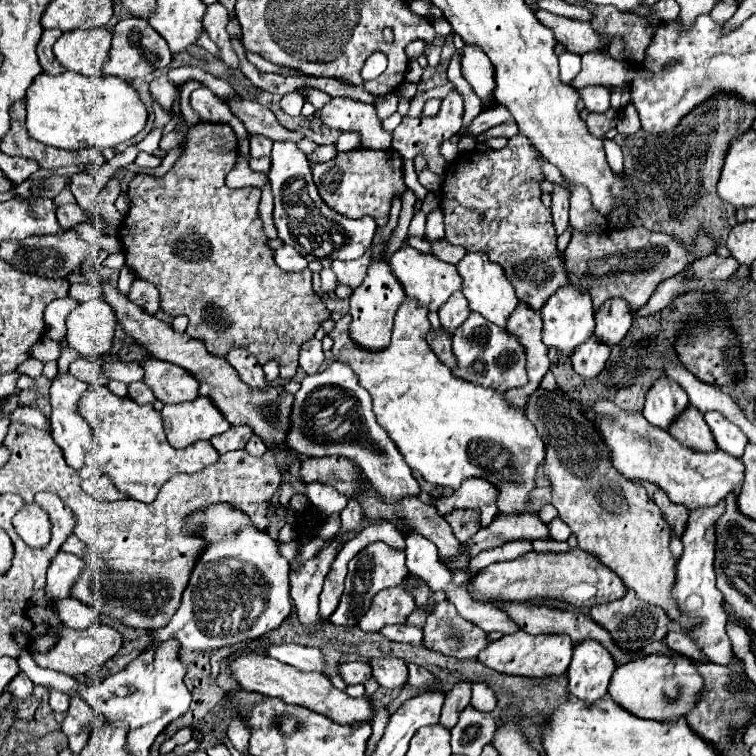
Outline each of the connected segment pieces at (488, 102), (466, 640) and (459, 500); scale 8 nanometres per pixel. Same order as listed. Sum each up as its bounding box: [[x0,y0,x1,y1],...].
[[462,46,494,110],[424,600,488,658],[434,478,498,526]]

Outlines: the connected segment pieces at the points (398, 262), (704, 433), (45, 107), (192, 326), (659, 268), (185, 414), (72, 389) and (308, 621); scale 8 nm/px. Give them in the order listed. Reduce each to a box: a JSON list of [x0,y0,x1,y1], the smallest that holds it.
[[390,248,462,310],[670,406,718,452],[26,70,146,148],[118,116,330,378],[566,228,712,312],[162,396,230,448],[50,374,92,470],[290,538,344,628]]

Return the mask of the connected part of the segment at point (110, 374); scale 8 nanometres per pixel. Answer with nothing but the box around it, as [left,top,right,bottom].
[102,362,144,382]

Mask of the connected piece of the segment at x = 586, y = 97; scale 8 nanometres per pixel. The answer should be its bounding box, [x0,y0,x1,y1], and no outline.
[580,86,610,114]

